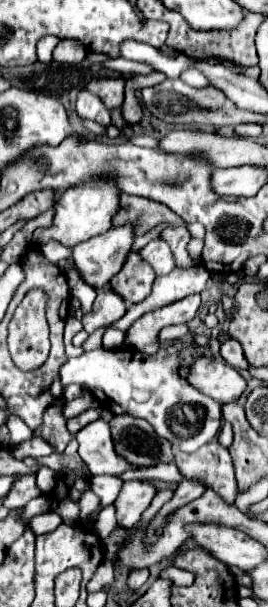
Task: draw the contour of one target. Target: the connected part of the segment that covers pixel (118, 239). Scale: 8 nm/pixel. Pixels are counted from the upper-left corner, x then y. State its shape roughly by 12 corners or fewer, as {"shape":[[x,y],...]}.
{"shape":[[135,224],[75,246],[83,280],[103,288],[127,262]]}

